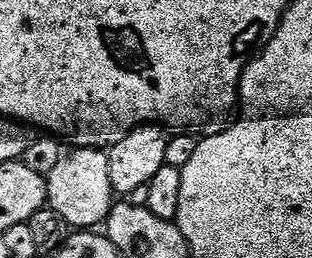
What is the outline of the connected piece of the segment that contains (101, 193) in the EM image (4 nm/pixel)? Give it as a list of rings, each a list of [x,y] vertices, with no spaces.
[[[76,150],[64,156],[46,176],[48,179],[47,205],[72,228],[96,228],[107,219],[114,205],[112,163],[109,155],[100,150]]]

